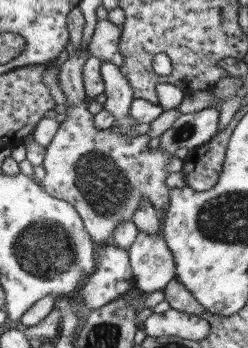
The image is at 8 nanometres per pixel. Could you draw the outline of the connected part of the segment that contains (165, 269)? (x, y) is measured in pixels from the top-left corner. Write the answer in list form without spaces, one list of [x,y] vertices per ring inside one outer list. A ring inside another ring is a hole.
[[[138,230],[138,236],[128,250],[132,283],[144,294],[163,290],[176,276],[176,261],[164,236],[150,236]]]

